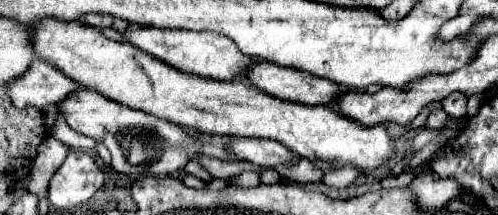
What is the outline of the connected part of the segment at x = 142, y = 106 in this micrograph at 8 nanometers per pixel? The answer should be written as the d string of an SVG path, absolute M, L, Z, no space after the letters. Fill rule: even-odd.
M43 18L39 24L29 28L29 34L33 34L35 54L41 60L53 62L53 66L83 88L93 88L95 92L101 92L129 108L143 110L197 132L239 138L269 138L285 144L289 150L301 158L309 158L321 168L325 168L323 164L327 162L353 162L365 172L385 162L395 148L393 138L389 138L383 124L361 126L329 106L287 102L281 98L271 98L263 90L255 90L255 86L241 80L217 82L173 70L173 66L151 58L151 54L143 54L137 50L137 46L107 40L101 30L85 26L77 20L63 22Z

